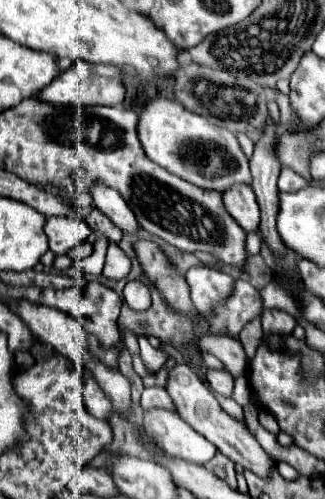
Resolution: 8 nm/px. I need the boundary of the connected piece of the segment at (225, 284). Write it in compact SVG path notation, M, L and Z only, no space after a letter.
M201 264L187 270L187 282L191 286L191 300L195 308L209 318L215 306L227 300L229 292L233 292L235 278L211 266Z

